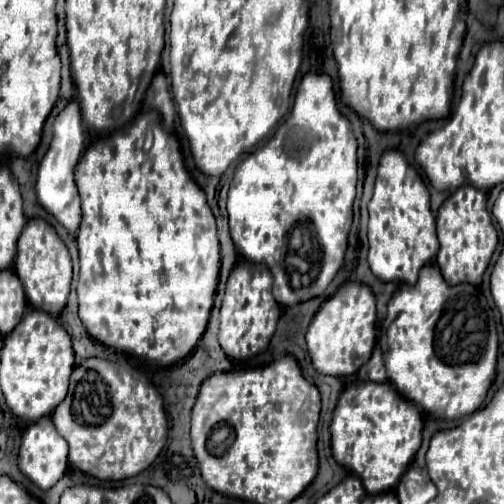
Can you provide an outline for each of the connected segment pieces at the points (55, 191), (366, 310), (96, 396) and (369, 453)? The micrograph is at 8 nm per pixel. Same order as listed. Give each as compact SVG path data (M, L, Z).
M72 101L66 105L66 109L54 121L54 137L52 137L52 143L50 143L44 159L40 161L38 181L36 181L38 203L52 217L58 219L58 223L68 231L68 235L76 235L76 231L80 227L80 219L82 219L80 197L78 197L78 189L76 189L76 181L74 181L74 167L84 151L84 141L86 141L86 135L84 135L80 107L76 101Z
M350 281L338 289L334 297L322 303L320 311L314 315L308 333L306 347L312 365L318 373L330 377L348 377L358 373L358 369L368 363L372 349L376 345L376 299L366 285Z
M92 357L76 367L70 377L68 395L52 413L52 421L56 431L68 441L68 463L100 481L122 481L148 469L162 451L168 433L168 421L160 393L148 381L146 373L130 365L126 359L110 363Z
M356 383L342 391L330 425L332 455L352 475L360 477L368 495L390 493L412 465L422 443L422 413L388 383Z

